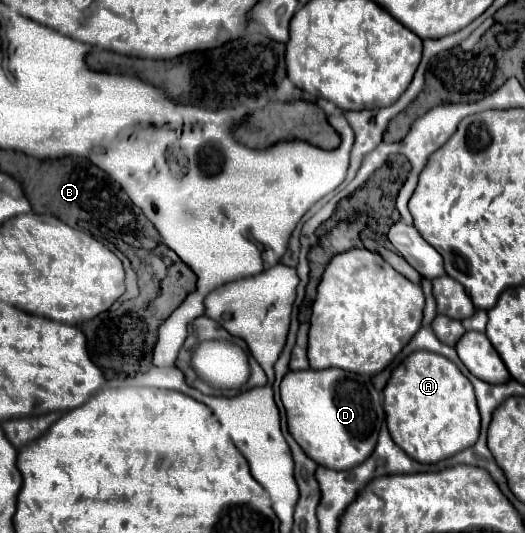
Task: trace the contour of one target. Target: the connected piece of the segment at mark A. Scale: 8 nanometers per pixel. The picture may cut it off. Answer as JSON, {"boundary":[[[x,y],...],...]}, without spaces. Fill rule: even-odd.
{"boundary":[[[413,352],[391,374],[385,390],[387,428],[393,442],[413,460],[433,464],[471,448],[481,432],[473,384],[441,354]]]}

